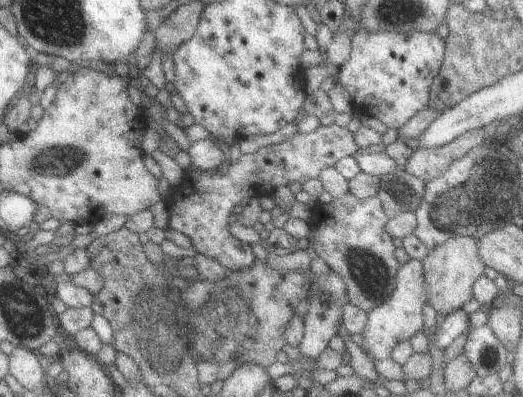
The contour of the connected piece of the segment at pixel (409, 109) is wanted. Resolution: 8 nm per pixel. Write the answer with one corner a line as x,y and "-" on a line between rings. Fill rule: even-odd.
357,27
351,35
349,56
339,65
337,82
349,93
351,102
366,105
362,111
374,113
394,129
406,123
418,110
426,107
432,80
438,73
444,39
433,32
395,34
387,31
369,32

